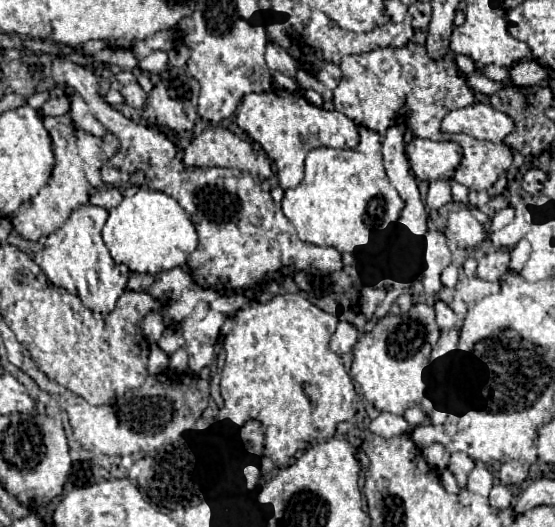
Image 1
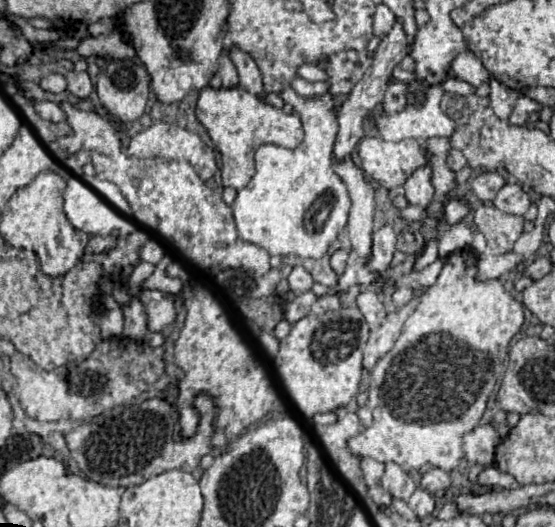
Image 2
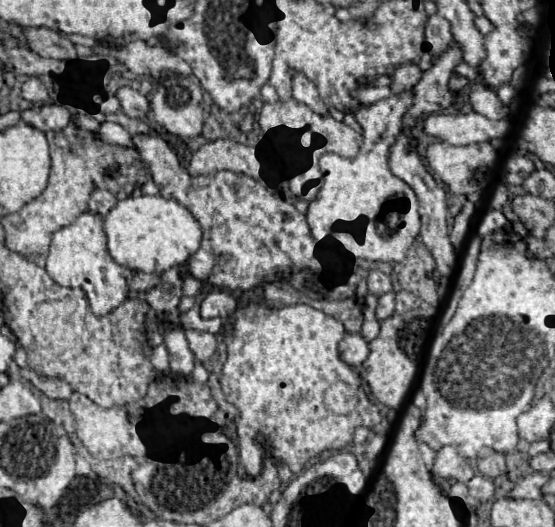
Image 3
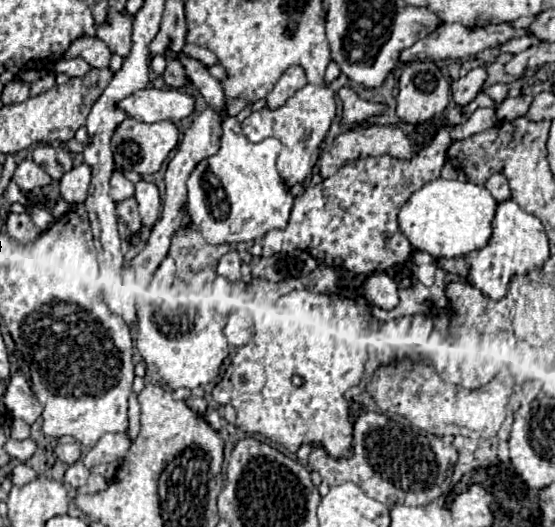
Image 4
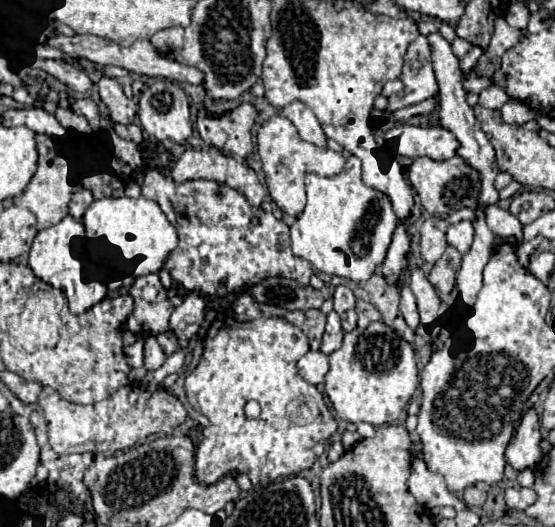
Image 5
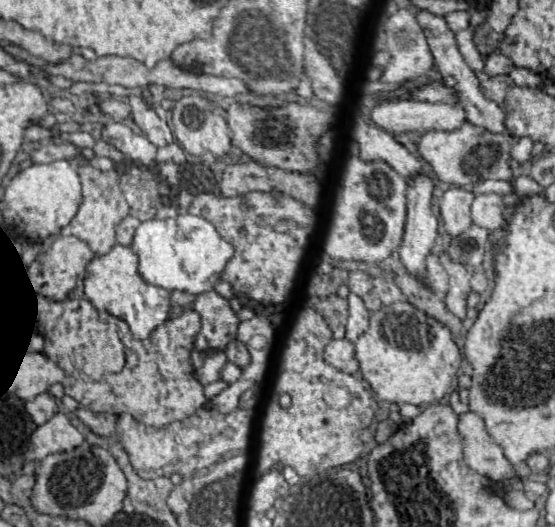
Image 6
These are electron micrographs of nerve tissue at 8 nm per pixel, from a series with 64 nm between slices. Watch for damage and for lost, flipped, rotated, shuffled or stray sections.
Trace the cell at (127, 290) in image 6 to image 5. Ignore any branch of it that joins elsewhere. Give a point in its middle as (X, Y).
(58, 256)

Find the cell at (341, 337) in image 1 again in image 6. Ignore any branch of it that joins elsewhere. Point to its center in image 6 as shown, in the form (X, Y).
(340, 353)

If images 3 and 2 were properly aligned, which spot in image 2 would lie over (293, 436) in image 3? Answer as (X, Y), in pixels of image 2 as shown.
(235, 403)

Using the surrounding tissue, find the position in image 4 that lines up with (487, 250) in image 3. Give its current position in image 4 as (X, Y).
(86, 241)

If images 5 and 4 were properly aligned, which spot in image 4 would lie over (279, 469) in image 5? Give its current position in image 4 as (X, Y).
(267, 438)

